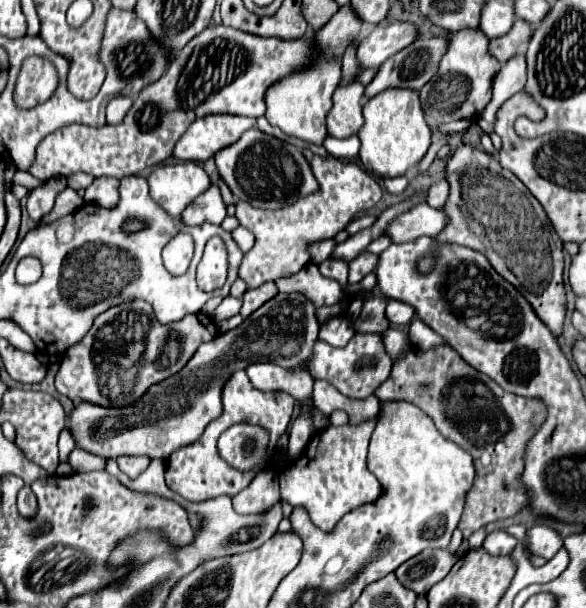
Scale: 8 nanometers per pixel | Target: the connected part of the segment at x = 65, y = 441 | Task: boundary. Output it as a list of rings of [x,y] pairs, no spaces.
[[[62,430],[62,434],[60,434],[60,442],[58,442],[58,448],[60,448],[60,462],[68,462],[68,456],[70,456],[70,452],[76,448],[76,444],[74,444],[74,438],[72,438],[72,434],[70,434],[70,430]]]

